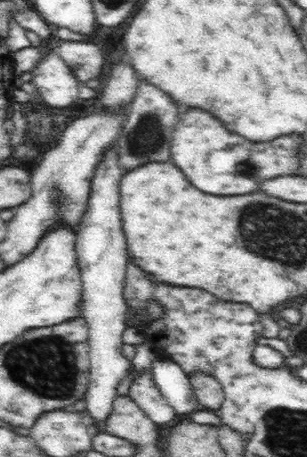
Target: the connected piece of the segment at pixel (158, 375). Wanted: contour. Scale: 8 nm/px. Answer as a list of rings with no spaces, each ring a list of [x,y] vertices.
[[[155,359],[151,365],[151,372],[163,397],[176,413],[185,414],[197,410],[199,403],[191,380],[173,360]]]

